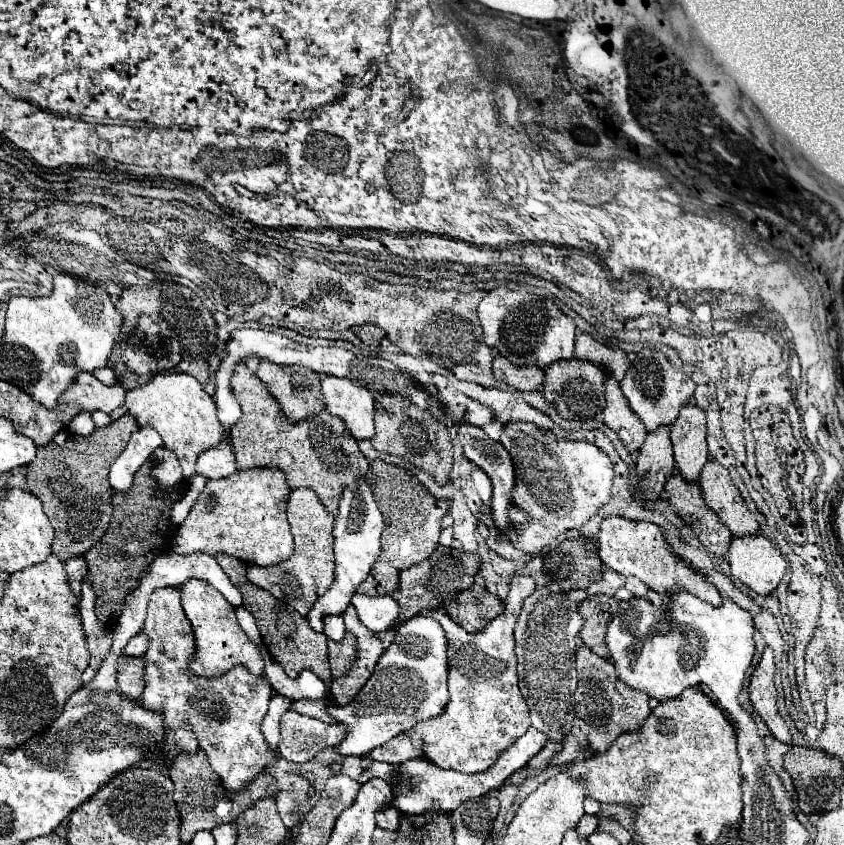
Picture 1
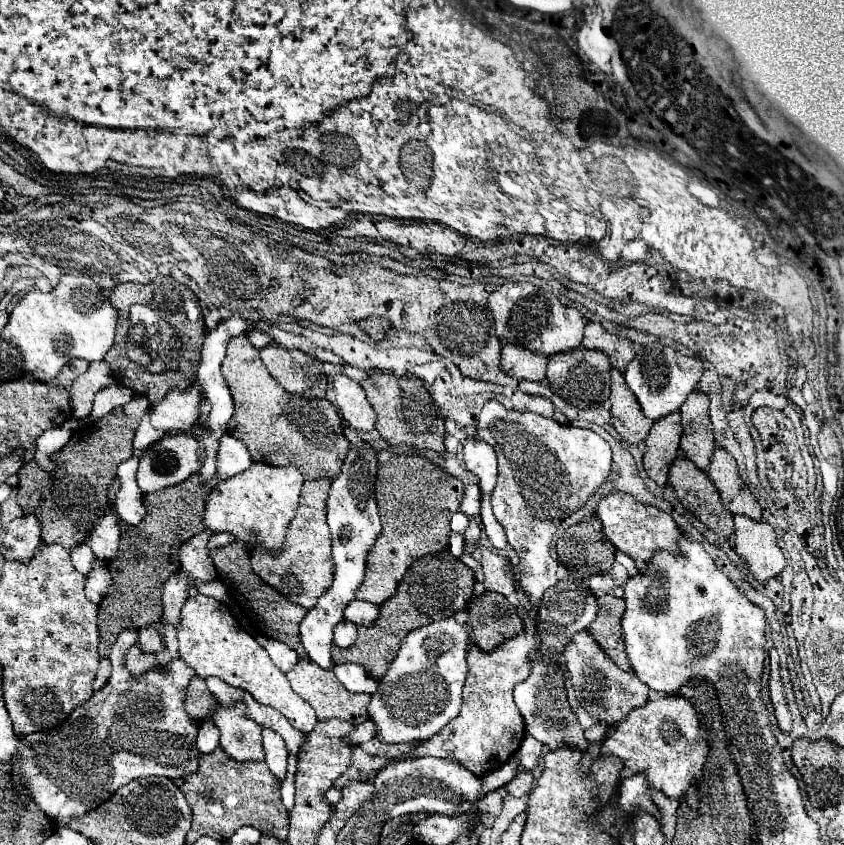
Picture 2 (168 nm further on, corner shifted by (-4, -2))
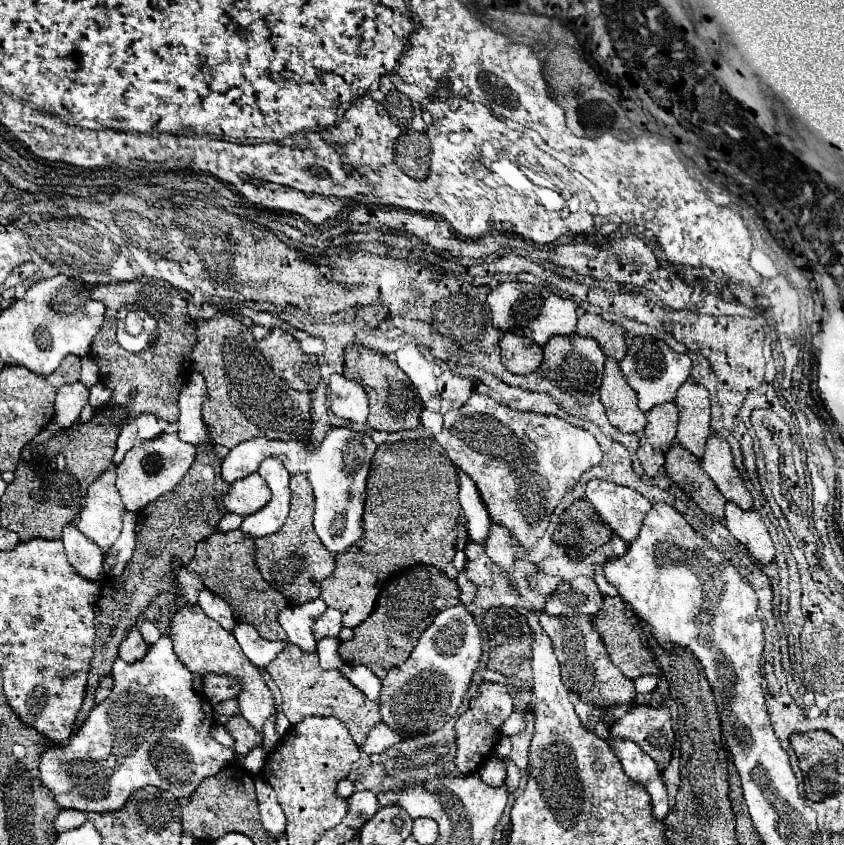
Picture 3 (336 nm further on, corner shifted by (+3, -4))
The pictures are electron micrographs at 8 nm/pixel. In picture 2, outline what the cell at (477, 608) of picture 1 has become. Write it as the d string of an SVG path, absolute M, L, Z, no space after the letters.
M483 592L467 602L467 628L475 644L491 652L499 642L521 630L519 610L497 592Z

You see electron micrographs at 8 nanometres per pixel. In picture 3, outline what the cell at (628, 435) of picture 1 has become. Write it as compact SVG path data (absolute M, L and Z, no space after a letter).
M614 358L606 360L600 396L616 428L622 428L622 432L638 432L638 416L644 416L644 412L638 408L638 396L624 380L620 364Z

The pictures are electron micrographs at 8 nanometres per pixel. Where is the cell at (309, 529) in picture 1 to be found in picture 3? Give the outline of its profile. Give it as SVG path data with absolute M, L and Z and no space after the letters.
M300 474L290 478L290 514L276 534L256 538L256 566L262 574L262 578L276 588L290 604L300 606L306 602L312 602L320 596L320 582L328 578L334 572L334 556L326 550L326 546L320 542L320 538L314 532L312 516L314 516L314 496L312 486L308 480Z

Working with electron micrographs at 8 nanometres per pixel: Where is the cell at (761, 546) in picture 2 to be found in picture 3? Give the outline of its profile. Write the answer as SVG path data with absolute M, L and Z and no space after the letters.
M726 502L726 528L760 564L772 562L774 544L762 516L756 510L742 510L734 502Z

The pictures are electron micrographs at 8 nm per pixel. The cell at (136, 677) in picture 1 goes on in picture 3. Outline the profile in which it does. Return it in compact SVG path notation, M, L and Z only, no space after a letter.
M132 626L130 632L126 634L126 638L124 638L122 644L120 644L120 658L122 658L124 662L136 662L136 660L140 660L140 658L144 656L146 648L148 648L148 646L146 646L140 630L138 630L136 626Z

